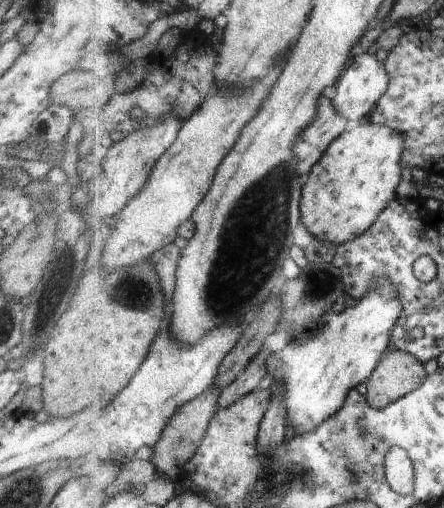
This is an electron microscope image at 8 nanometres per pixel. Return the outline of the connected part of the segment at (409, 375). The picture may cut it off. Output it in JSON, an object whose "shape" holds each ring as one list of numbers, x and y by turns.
{"shape":[[391,349,367,381,366,396,373,407,385,409,419,391,427,380,426,364,413,354]]}

